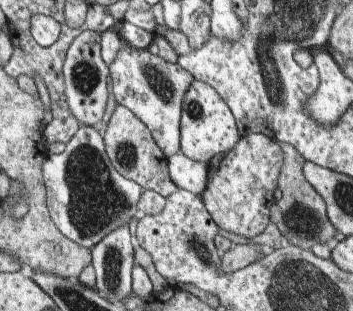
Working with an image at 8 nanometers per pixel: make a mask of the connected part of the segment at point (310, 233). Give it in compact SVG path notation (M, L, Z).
M280 143L284 152L284 164L278 176L277 186L280 192L273 200L272 221L285 237L285 243L298 246L302 250L312 250L316 244L333 246L336 228L330 222L326 212L324 198L314 190L314 187L304 178L305 158L290 144Z

